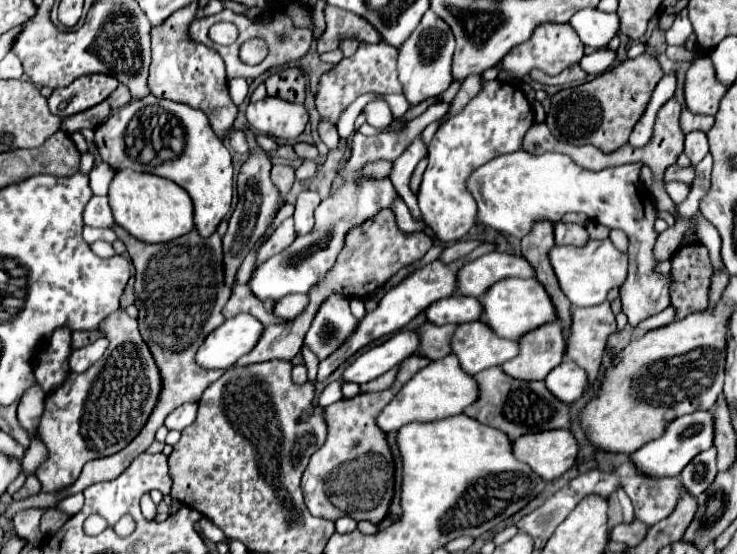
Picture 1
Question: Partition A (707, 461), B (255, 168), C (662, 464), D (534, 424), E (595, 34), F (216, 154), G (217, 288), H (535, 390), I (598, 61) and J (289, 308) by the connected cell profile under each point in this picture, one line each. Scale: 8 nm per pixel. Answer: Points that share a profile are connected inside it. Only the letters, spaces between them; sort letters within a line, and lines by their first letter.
A
B
C
D H
E
F
G
I
J

